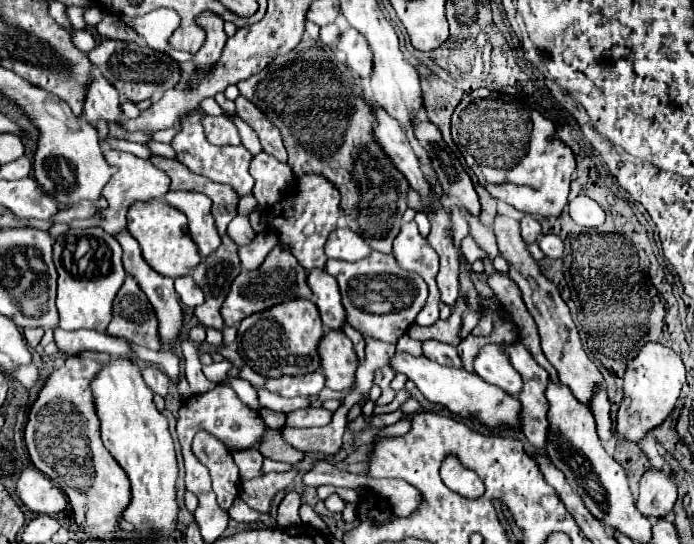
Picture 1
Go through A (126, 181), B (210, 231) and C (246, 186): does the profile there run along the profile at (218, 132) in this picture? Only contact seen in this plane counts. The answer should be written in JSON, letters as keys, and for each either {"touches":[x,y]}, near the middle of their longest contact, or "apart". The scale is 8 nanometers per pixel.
{"A":"apart","B":"apart","C":{"touches":[209,141]}}

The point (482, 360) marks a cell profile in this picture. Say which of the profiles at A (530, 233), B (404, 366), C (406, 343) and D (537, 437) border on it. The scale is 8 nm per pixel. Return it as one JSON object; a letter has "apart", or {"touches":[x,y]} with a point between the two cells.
{"A":"apart","B":{"touches":[494,384]},"C":"apart","D":{"touches":[512,367]}}

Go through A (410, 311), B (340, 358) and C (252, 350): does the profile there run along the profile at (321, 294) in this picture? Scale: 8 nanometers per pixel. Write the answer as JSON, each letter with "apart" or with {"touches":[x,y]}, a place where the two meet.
{"A":{"touches":[339,292]},"B":{"touches":[334,330]},"C":{"touches":[319,314]}}

